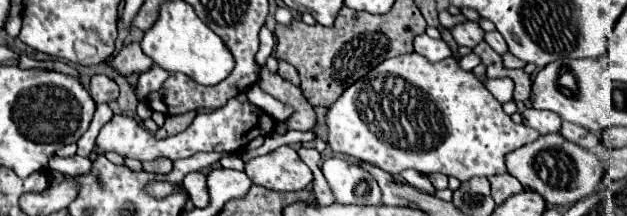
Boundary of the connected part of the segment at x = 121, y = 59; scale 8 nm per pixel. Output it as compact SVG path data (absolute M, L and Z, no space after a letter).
M128 43L120 49L120 53L112 59L112 67L120 75L130 75L130 73L144 73L152 67L152 59L142 53L140 43Z

